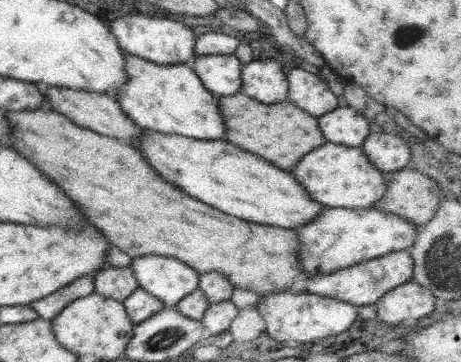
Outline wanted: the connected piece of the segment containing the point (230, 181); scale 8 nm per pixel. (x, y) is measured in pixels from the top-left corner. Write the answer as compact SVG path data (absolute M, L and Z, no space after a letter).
M148 129L142 133L136 146L148 165L190 197L223 213L258 224L296 229L312 222L327 208L308 195L290 170L274 166L228 141L200 141Z

